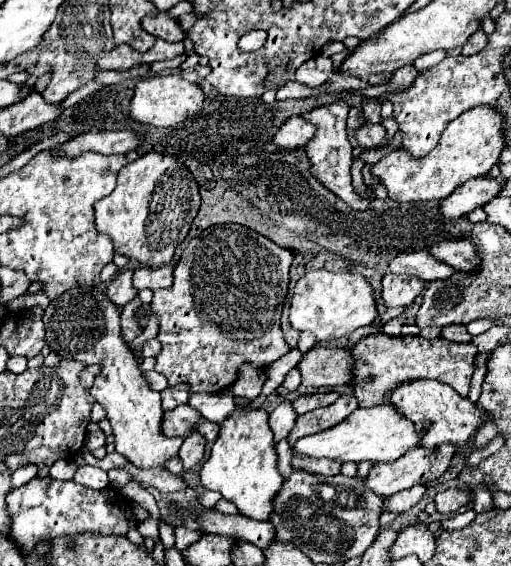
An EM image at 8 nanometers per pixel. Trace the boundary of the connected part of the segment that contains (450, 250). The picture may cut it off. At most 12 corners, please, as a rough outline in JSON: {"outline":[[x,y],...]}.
{"outline":[[441,240],[429,252],[473,274],[481,266],[469,240]]}

